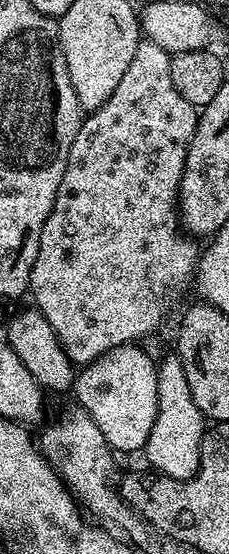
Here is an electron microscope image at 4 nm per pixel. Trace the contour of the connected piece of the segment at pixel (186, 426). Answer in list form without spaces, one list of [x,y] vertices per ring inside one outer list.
[[[169,354],[163,361],[159,361],[157,370],[158,382],[158,412],[154,418],[154,430],[150,430],[150,438],[142,449],[143,455],[148,455],[148,460],[153,469],[161,476],[188,480],[198,470],[200,465],[200,443],[206,431],[206,418],[194,406],[194,398],[190,394],[190,386],[186,382],[186,370],[182,370],[179,356]]]

